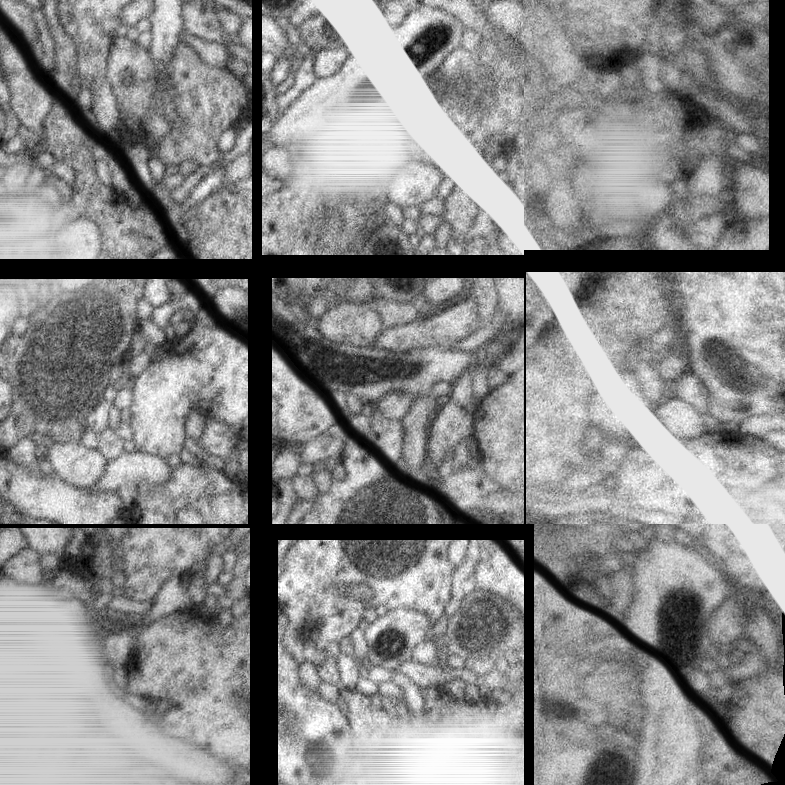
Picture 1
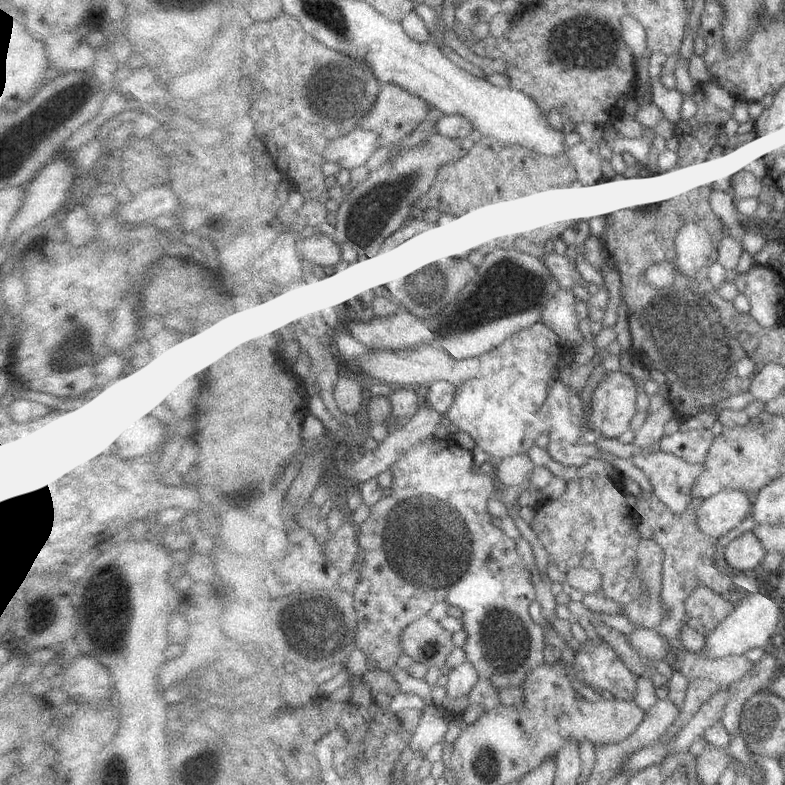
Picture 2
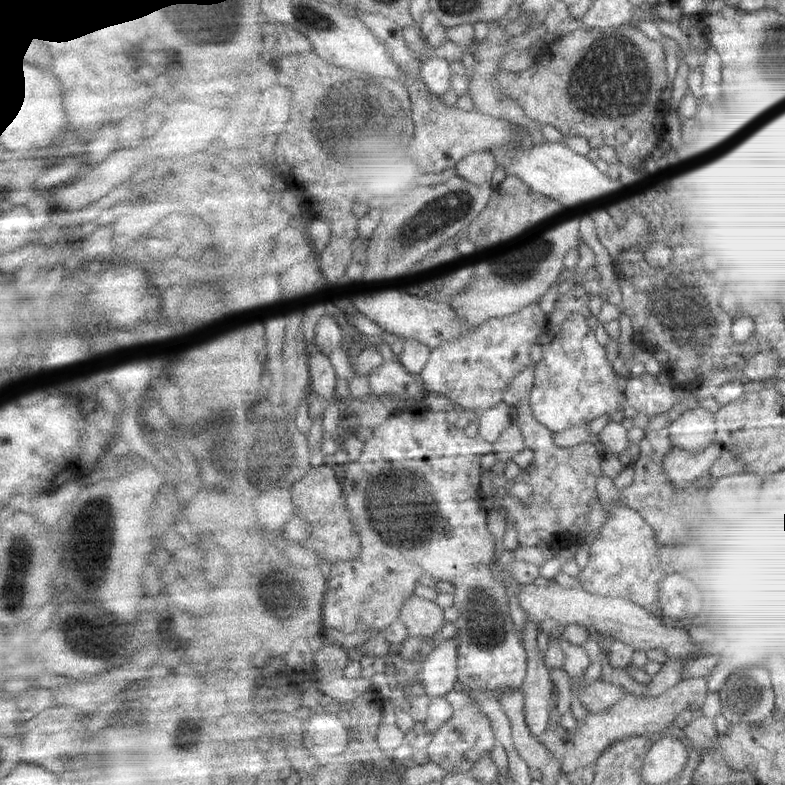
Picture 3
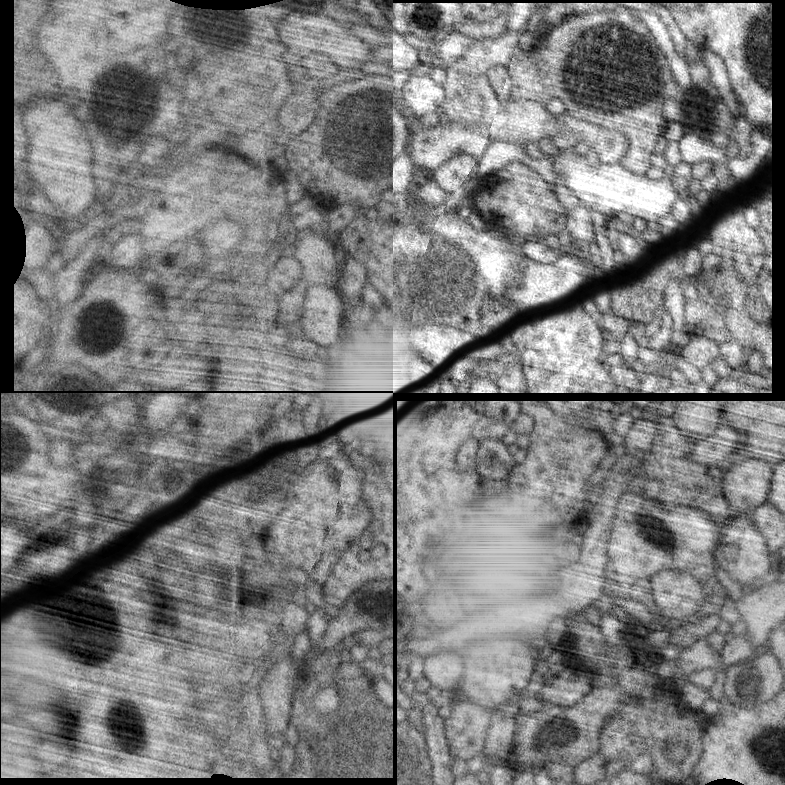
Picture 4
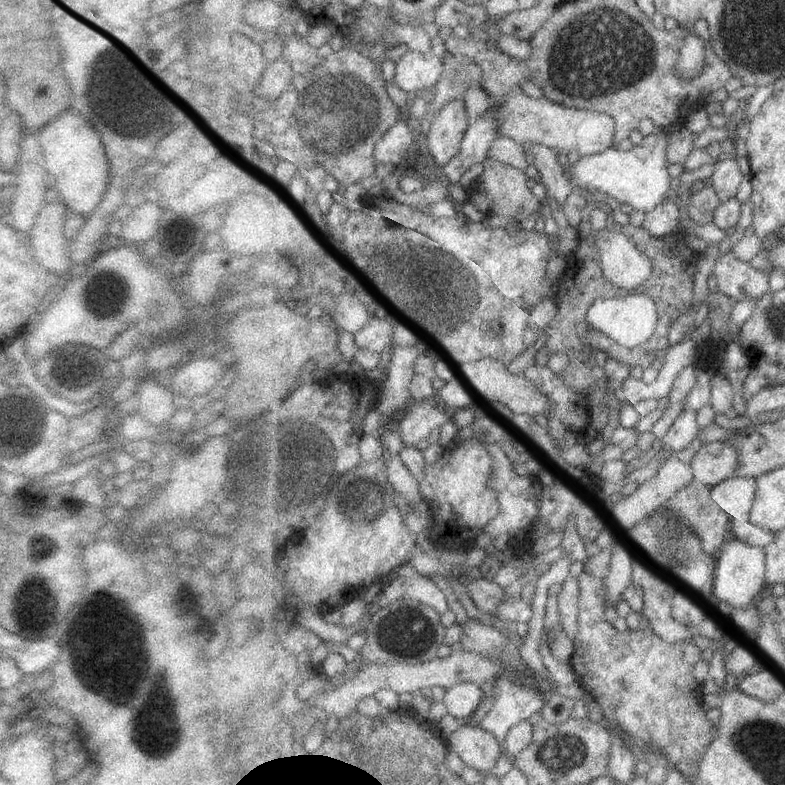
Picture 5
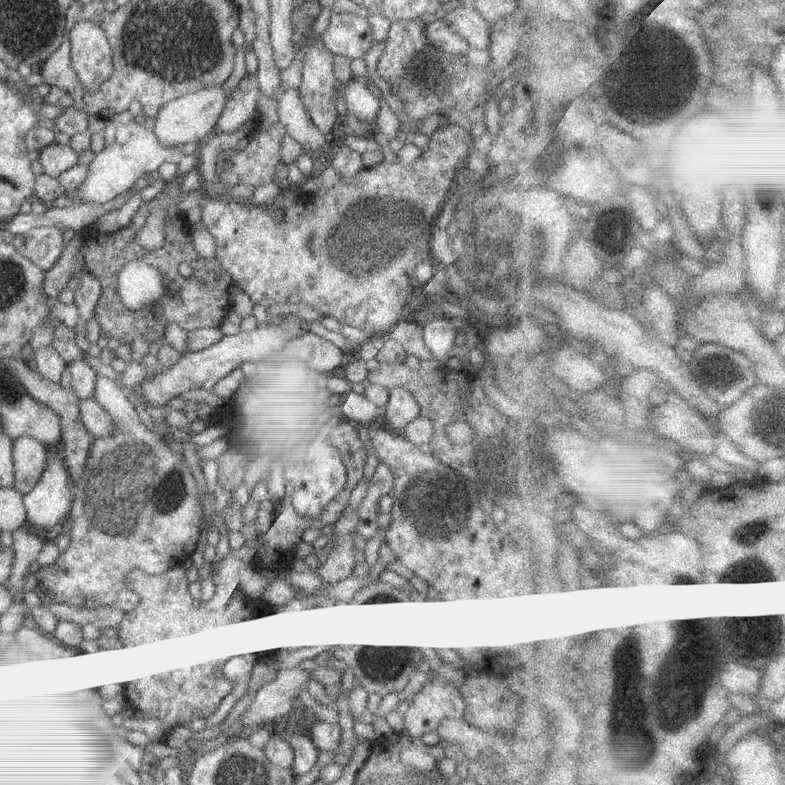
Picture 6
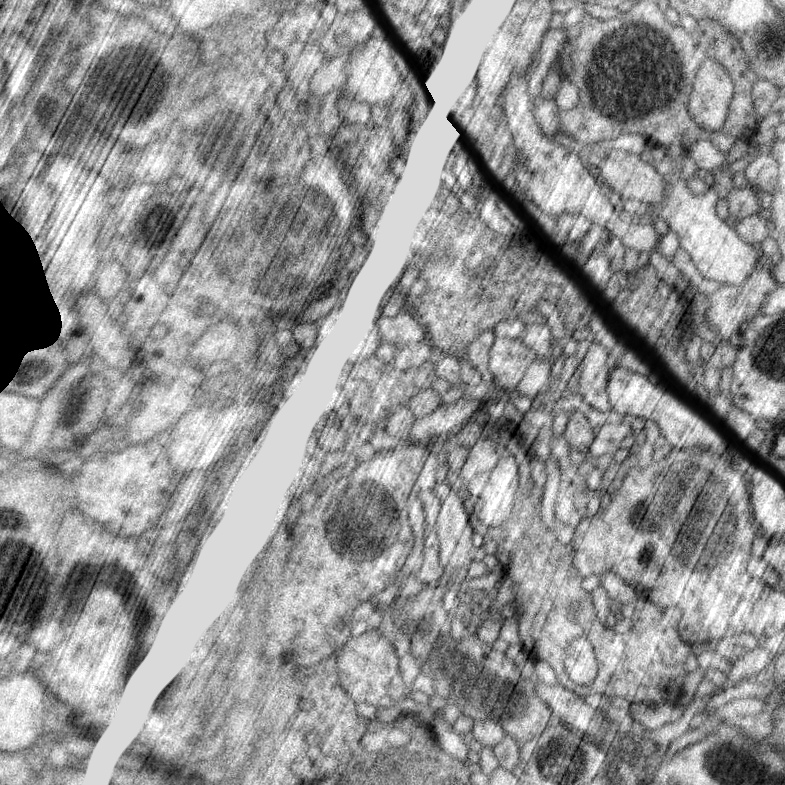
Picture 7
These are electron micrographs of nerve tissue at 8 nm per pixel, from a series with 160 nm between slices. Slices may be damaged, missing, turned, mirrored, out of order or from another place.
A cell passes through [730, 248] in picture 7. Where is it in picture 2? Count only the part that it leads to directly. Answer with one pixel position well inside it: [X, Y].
[506, 114]

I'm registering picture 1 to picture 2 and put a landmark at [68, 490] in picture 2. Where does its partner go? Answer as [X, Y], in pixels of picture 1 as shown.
[744, 464]

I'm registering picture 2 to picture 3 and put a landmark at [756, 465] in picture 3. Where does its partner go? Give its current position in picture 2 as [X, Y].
[754, 476]

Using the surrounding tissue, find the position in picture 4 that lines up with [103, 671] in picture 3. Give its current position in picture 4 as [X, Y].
[89, 660]

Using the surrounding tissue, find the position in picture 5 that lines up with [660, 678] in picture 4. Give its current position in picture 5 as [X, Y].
[679, 688]

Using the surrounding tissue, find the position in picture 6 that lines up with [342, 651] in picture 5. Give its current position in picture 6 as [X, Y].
[453, 684]

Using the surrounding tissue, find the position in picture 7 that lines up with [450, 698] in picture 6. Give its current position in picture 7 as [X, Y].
[358, 671]

